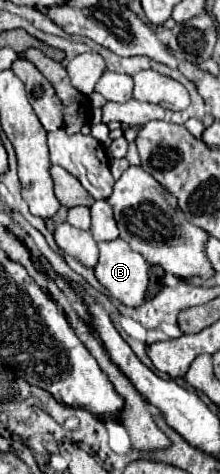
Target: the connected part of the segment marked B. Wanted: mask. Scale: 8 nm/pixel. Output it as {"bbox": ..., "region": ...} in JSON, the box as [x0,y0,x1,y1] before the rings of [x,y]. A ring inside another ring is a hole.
{"bbox":[94,238,148,306],"region":[[[120,238],[98,246],[100,260],[94,268],[98,282],[124,306],[140,306],[148,288],[148,262]]]}

